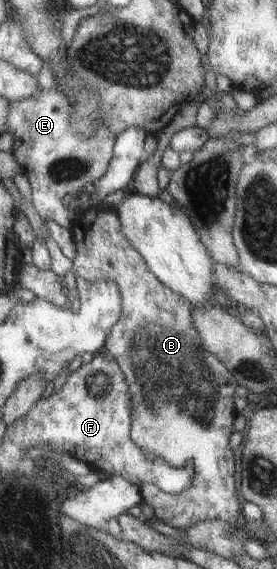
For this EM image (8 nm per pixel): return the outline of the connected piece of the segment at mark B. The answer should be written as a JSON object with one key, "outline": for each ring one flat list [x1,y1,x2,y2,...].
{"outline":[[98,207,79,214,73,222,71,231,77,240,76,256,72,259,73,273,87,281,115,280,121,292,121,315,117,323,109,329,105,341,105,349,113,355,120,366,132,396,132,418,130,438,143,448,149,460,161,459,170,467,192,468,190,487,176,494,165,493,152,484,138,486,142,501,148,505,150,515,157,517,167,525,177,528,193,526,203,520,219,519,238,525,241,522,242,510,237,481,235,481,235,457,229,446,229,437,233,433,233,422,237,416,234,406,237,381,217,360,217,356,208,353,202,345,197,329,193,325,191,304,186,303,183,296,171,291,163,285,155,274,147,267,143,256,131,245,128,237,121,231,119,217,111,208,100,210]]}

